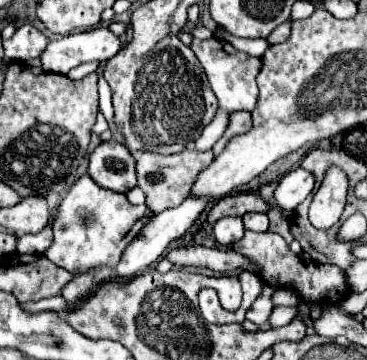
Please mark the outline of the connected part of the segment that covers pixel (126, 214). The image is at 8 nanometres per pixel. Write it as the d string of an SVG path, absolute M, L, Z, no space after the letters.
M82 175L80 179L76 179L58 207L58 219L54 223L54 243L44 255L54 265L60 265L72 275L98 265L116 267L126 245L140 233L140 229L152 219L152 215L154 213L148 211L146 205L132 205L128 203L126 195L110 193L94 185L88 175Z

